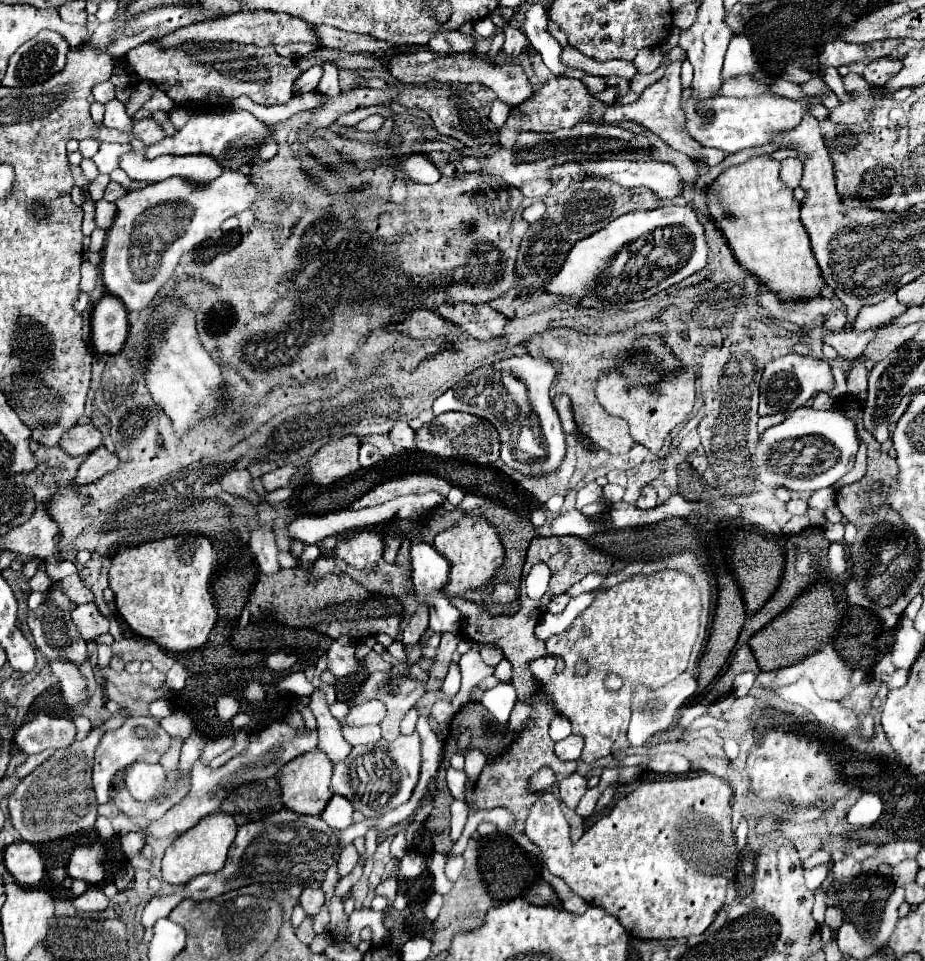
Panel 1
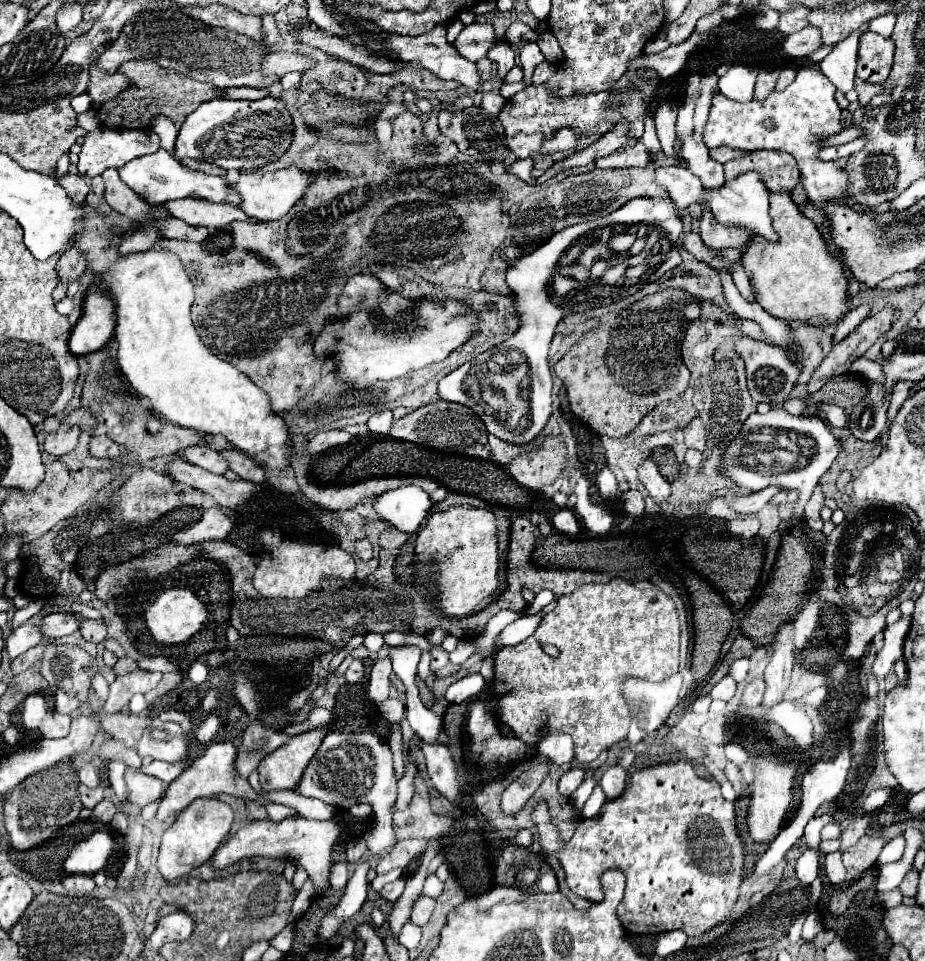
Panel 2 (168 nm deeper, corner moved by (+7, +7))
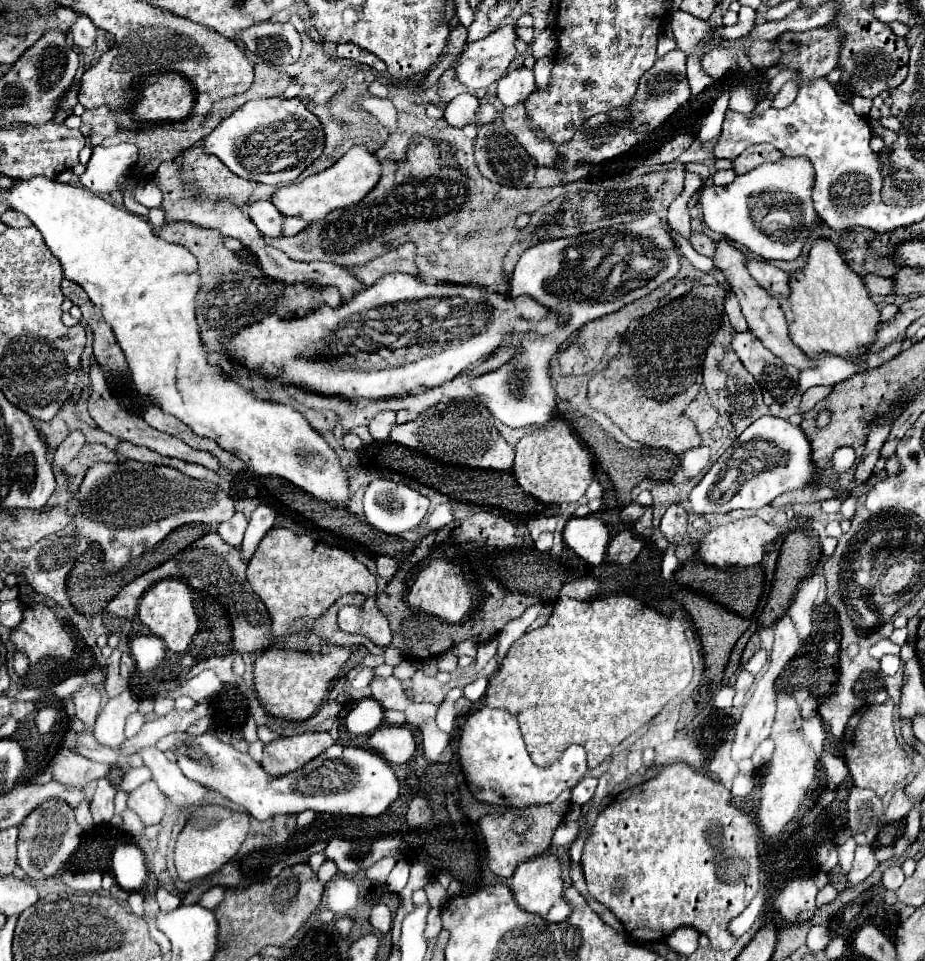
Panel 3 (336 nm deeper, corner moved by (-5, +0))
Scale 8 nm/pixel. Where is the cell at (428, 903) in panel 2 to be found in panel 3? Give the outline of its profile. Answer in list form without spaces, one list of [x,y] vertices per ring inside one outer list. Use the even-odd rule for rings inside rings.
[[[430,908],[428,912],[428,924],[426,924],[426,938],[432,940],[440,934],[442,930],[442,910],[440,908]]]

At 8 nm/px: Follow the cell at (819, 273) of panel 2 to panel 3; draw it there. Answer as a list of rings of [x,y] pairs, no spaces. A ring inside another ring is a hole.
[[[818,238],[812,244],[804,268],[790,272],[790,294],[780,296],[780,308],[788,320],[790,338],[810,358],[818,352],[860,356],[862,348],[874,340],[880,324],[880,312],[870,300],[862,278],[850,270],[834,242],[826,238]]]

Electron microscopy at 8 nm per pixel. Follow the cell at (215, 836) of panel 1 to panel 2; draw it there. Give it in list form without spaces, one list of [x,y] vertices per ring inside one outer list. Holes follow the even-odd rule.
[[[204,797],[190,803],[162,837],[160,855],[158,855],[158,869],[162,877],[166,881],[174,881],[188,875],[192,869],[200,867],[202,863],[206,863],[214,855],[222,839],[228,837],[232,823],[234,823],[234,809],[224,801],[218,801],[214,797]]]

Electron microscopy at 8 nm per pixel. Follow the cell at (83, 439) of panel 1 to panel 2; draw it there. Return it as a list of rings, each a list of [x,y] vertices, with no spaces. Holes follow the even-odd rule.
[[[60,425],[58,431],[46,435],[44,449],[46,449],[46,453],[56,455],[56,457],[66,455],[76,447],[78,435],[80,435],[80,427],[76,427],[76,425]]]

